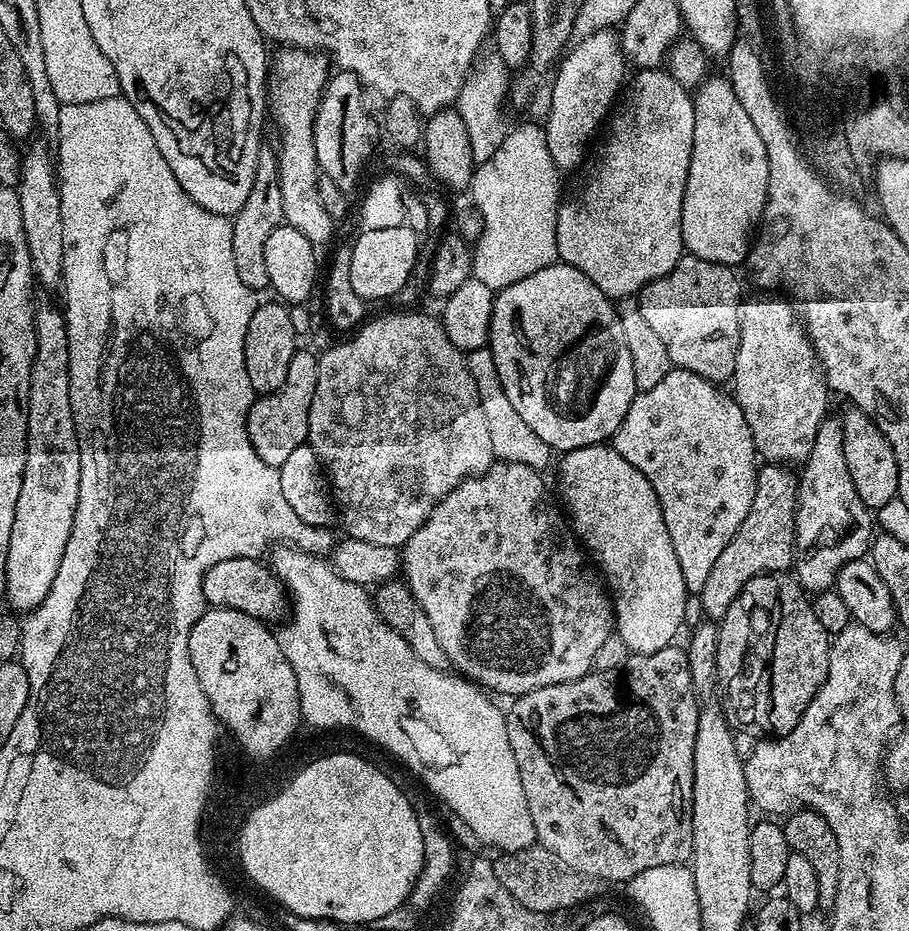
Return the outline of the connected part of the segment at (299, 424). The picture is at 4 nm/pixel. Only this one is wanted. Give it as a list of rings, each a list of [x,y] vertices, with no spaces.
[[[297,350],[283,386],[277,392],[260,394],[253,399],[248,411],[248,437],[258,458],[262,458],[266,466],[279,470],[287,456],[307,441],[310,406],[314,402],[314,390],[318,386],[319,365],[316,352]]]

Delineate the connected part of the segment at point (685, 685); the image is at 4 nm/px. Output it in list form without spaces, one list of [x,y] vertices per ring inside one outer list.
[[[669,646],[658,650],[654,654],[645,656],[629,655],[624,667],[616,672],[597,672],[562,682],[554,686],[542,686],[538,690],[530,690],[526,694],[515,697],[511,701],[512,709],[507,709],[506,721],[510,734],[510,750],[516,755],[521,767],[536,768],[540,764],[540,748],[544,756],[552,765],[548,768],[544,780],[552,787],[552,792],[528,792],[528,809],[530,818],[534,822],[536,839],[550,854],[558,854],[566,866],[578,870],[582,874],[590,874],[594,878],[611,882],[633,880],[642,870],[650,870],[654,866],[670,866],[671,864],[684,864],[692,858],[692,779],[694,778],[694,746],[698,734],[698,718],[702,711],[702,703],[696,695],[698,689],[692,681],[688,653],[683,647]]]

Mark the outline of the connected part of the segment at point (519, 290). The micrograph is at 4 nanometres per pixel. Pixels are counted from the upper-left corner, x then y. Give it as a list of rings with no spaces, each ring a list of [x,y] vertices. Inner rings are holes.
[[[563,262],[546,266],[495,293],[486,347],[494,358],[494,370],[498,370],[502,390],[506,392],[506,397],[510,398],[511,405],[518,410],[519,417],[542,438],[542,441],[548,443],[552,450],[560,454],[611,441],[622,418],[626,418],[626,410],[630,410],[630,402],[637,394],[634,386],[634,365],[630,362],[630,350],[626,350],[626,337],[622,335],[622,322],[618,322],[615,303],[605,292],[598,290],[598,286],[594,286],[594,282],[590,282],[590,278],[582,274],[582,270]]]

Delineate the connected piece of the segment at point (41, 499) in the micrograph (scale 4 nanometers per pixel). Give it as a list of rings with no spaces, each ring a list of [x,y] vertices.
[[[37,307],[34,334],[36,349],[26,397],[26,466],[22,474],[22,490],[18,490],[18,506],[14,506],[14,526],[10,530],[10,546],[6,554],[6,590],[3,593],[8,599],[7,607],[16,614],[33,612],[46,594],[50,594],[54,574],[58,574],[58,566],[62,566],[62,554],[66,554],[66,542],[70,542],[74,510],[80,501],[80,443],[70,402],[70,342],[63,311],[59,307]]]

